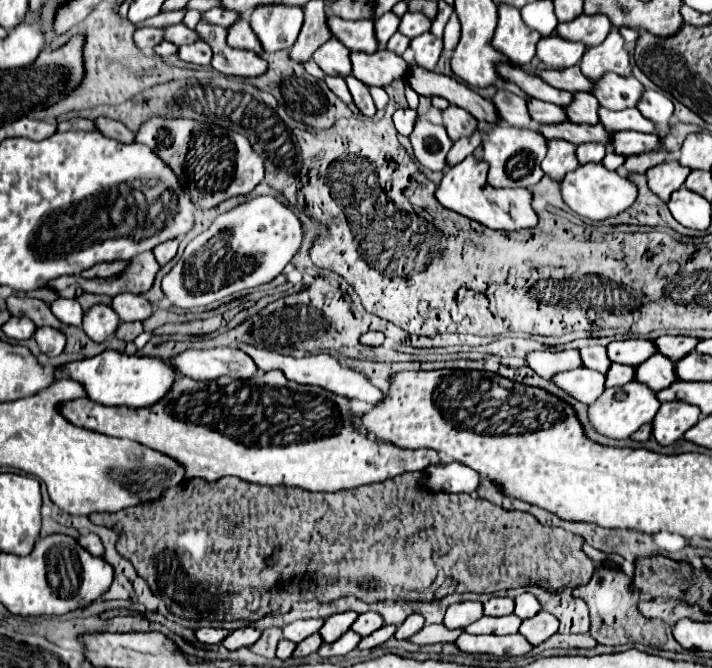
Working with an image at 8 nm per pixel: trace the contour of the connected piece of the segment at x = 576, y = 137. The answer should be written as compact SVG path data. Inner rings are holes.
M560 122L560 124L542 124L536 128L538 134L542 134L548 140L566 140L572 144L586 144L586 142L610 142L610 134L604 130L602 124L590 126L590 124L574 124L574 122Z

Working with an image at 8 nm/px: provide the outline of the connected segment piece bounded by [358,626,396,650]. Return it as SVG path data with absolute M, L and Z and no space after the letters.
M382 626L382 628L378 628L376 632L372 632L370 636L362 638L362 640L360 640L360 644L358 644L358 648L360 648L360 650L376 648L376 646L384 644L388 638L392 638L392 636L394 636L394 632L396 632L396 626Z

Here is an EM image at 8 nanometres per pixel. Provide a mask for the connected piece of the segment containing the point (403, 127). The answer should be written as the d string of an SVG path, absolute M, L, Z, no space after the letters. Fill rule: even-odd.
M396 110L394 112L394 124L396 124L396 130L402 134L402 136L410 136L412 128L414 128L414 122L416 122L416 110Z

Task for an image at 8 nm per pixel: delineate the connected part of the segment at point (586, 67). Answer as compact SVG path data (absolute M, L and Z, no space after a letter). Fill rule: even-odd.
M616 28L608 34L608 38L602 44L586 50L580 68L584 76L592 80L598 80L600 76L604 76L604 72L616 72L620 76L632 74L630 54L626 52L624 38L618 34Z

